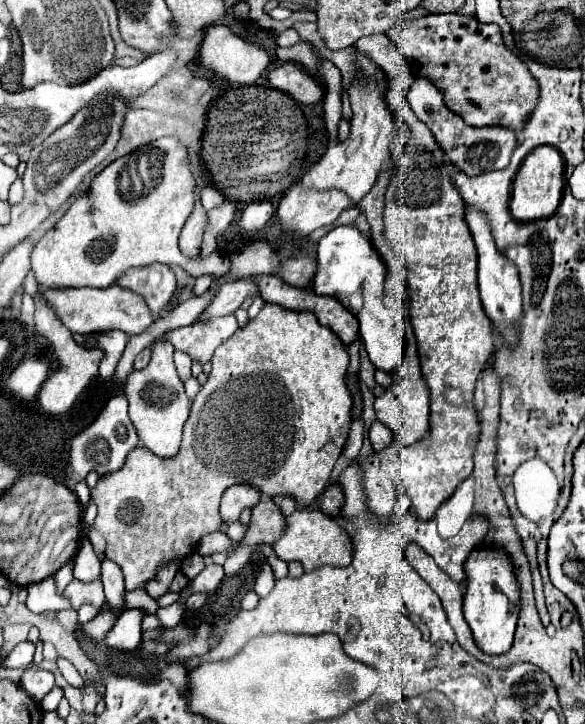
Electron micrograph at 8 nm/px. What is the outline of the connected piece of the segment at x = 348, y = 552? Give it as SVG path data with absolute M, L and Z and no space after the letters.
M296 509L292 515L286 517L286 529L278 541L274 541L272 551L282 561L300 561L304 571L314 571L322 565L334 567L348 567L352 563L354 547L348 533L338 525L336 519L324 515L320 509Z

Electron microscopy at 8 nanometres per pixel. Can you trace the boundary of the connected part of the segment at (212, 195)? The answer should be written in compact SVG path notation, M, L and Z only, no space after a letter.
M208 185L208 187L204 187L202 189L202 205L204 205L204 209L206 211L210 211L210 209L214 209L214 207L218 207L222 201L224 201L224 195L216 189L216 187L212 187L212 185Z

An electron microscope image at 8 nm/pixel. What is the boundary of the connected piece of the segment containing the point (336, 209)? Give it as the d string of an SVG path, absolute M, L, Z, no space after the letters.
M294 183L278 205L278 217L284 231L308 237L310 231L332 225L338 215L350 207L356 207L356 203L336 189L312 191Z

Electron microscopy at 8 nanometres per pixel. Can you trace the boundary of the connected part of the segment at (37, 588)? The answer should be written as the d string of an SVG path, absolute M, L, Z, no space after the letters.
M48 577L40 583L30 583L26 589L28 589L26 605L34 613L60 611L60 609L70 609L72 607L70 599L64 597L64 593L58 593L54 577Z

